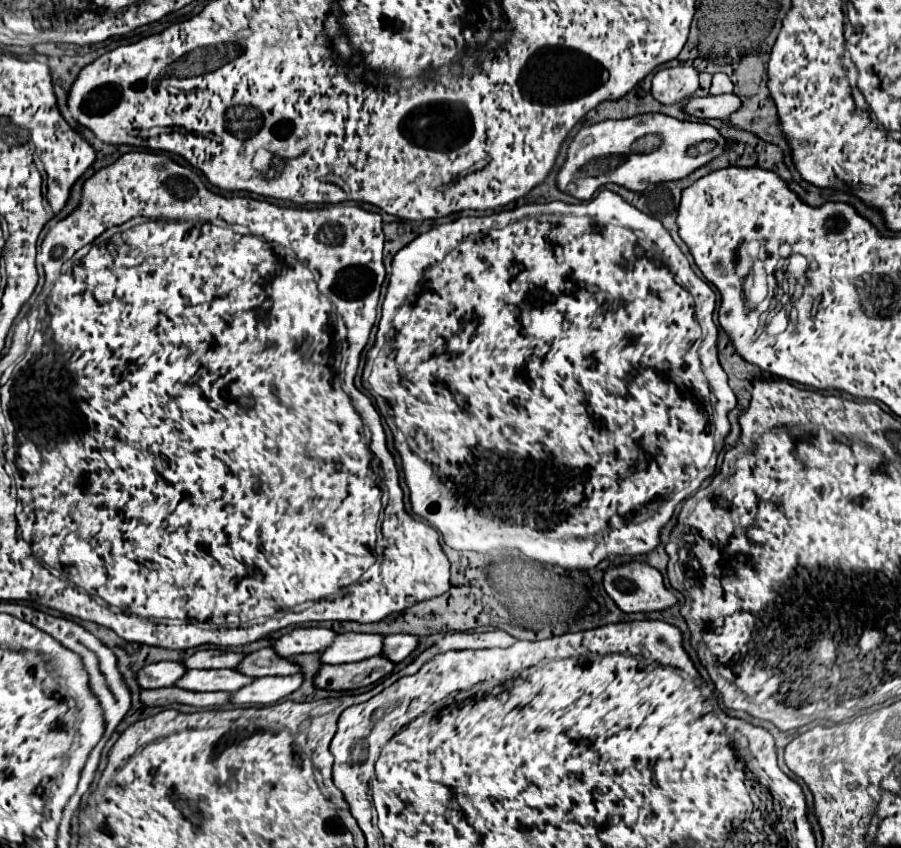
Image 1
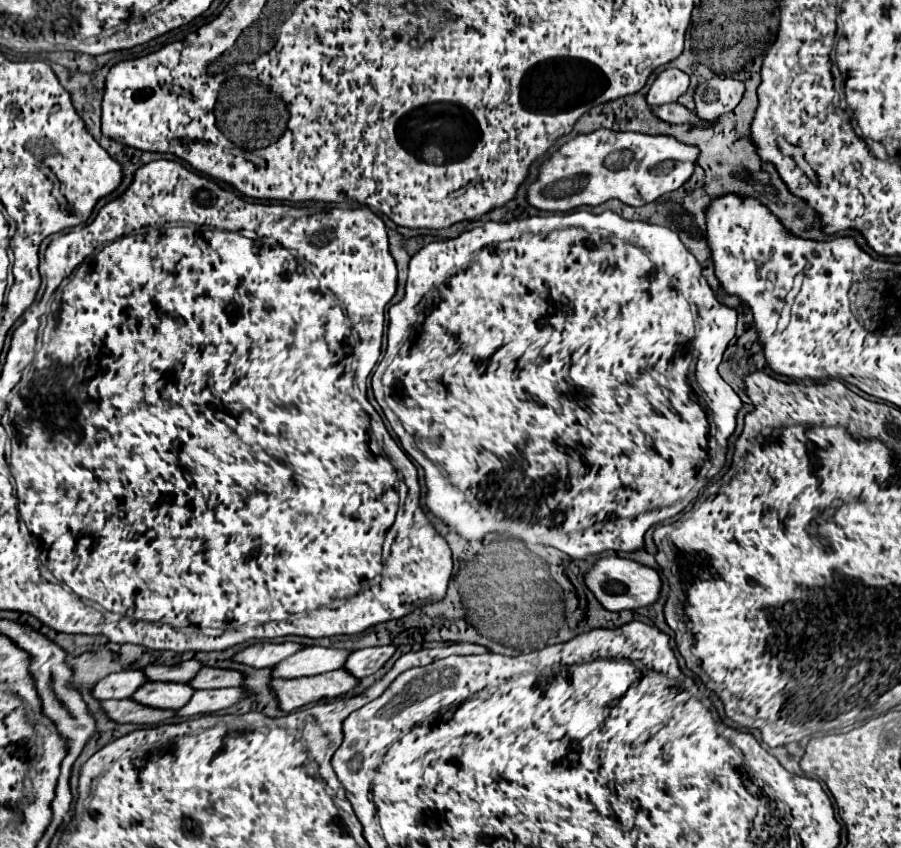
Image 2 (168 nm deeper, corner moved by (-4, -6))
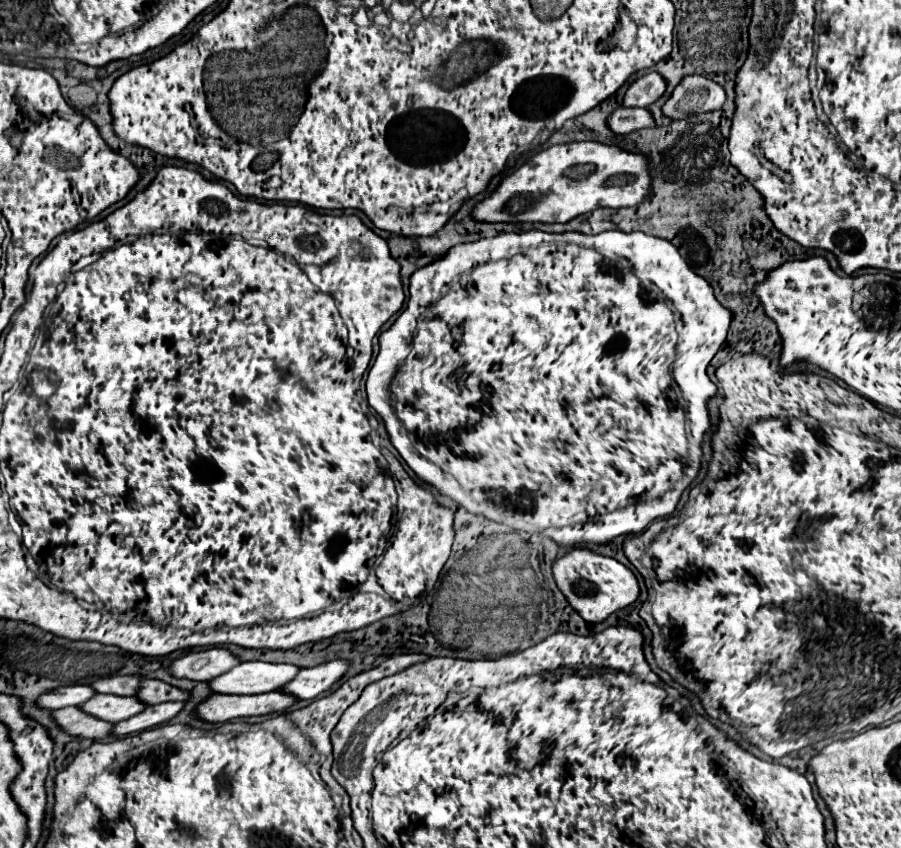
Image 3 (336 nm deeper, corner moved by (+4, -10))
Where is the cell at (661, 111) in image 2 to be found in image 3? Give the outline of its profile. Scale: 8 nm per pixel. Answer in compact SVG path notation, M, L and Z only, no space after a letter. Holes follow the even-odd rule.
M616 108L612 112L612 116L608 118L610 128L616 134L630 134L634 130L642 130L642 128L654 128L654 116L648 108Z

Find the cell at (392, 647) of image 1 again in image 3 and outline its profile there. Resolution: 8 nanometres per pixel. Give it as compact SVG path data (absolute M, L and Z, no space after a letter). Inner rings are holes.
M330 660L314 668L304 668L300 670L300 676L296 676L296 680L286 684L282 690L294 694L300 700L314 700L320 694L332 690L344 678L350 666L352 664L348 660Z

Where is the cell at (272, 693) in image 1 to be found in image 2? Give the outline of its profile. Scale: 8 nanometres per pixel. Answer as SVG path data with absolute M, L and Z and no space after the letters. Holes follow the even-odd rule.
M222 688L222 690L198 690L194 692L192 700L176 710L176 716L198 716L198 714L212 714L216 710L228 708L242 700L246 692L242 688Z

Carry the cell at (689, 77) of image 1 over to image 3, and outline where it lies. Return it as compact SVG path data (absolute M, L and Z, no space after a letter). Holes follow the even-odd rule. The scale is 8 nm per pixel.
M648 72L634 80L624 94L624 106L648 108L666 92L666 80L658 72Z

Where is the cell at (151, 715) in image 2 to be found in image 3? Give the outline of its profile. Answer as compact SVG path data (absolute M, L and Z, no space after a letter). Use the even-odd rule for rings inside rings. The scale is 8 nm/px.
M78 706L54 710L52 716L72 736L82 736L82 738L90 738L90 740L106 740L112 736L112 728L114 728L112 722L90 716Z

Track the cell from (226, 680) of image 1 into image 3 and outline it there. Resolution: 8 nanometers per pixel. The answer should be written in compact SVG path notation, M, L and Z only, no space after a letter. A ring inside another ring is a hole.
M96 694L88 704L80 706L88 714L108 720L108 722L122 722L128 720L130 716L136 716L148 708L142 700L136 696L116 696L116 694Z

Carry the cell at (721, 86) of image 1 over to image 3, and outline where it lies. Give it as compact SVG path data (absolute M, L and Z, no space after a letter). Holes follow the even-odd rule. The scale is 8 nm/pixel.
M684 76L672 92L670 100L662 106L664 114L672 120L720 110L726 102L726 92L720 84L704 76Z

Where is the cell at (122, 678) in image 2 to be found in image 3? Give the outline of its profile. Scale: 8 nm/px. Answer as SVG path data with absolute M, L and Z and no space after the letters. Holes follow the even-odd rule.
M70 684L40 696L38 704L48 710L58 710L66 706L80 706L88 702L92 696L96 696L96 690L90 684Z

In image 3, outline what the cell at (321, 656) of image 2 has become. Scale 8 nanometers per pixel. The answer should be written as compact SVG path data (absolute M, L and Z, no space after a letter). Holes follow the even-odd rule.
M242 662L240 666L210 680L210 688L216 694L262 694L282 688L294 680L302 668L296 664L274 662Z

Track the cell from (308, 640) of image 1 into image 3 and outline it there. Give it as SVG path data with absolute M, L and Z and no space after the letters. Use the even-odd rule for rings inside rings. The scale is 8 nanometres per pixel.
M210 648L204 652L186 654L184 658L176 660L172 664L172 674L178 678L190 678L190 680L212 680L212 676L220 676L228 672L230 668L242 664L238 656L234 656L226 648Z

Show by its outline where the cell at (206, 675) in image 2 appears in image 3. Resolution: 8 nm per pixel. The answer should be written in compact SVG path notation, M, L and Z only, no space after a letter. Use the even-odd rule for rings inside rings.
M146 680L144 688L140 688L138 698L146 700L146 704L160 704L160 702L170 702L170 700L186 700L190 696L188 690L176 688L172 684L166 684L164 680Z

